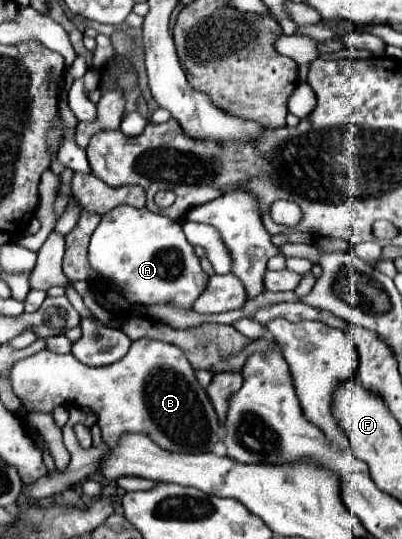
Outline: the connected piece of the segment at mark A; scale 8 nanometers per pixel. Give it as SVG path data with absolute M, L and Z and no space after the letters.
M129 205L115 207L113 211L103 215L103 219L89 243L89 263L97 271L97 275L117 281L125 291L125 299L133 305L173 303L177 307L191 309L191 303L201 295L201 291L205 289L205 283L209 279L209 275L201 269L201 263L193 251L193 245L185 239L181 223L177 223L165 215L151 213L149 209L137 209L137 207L129 207Z

